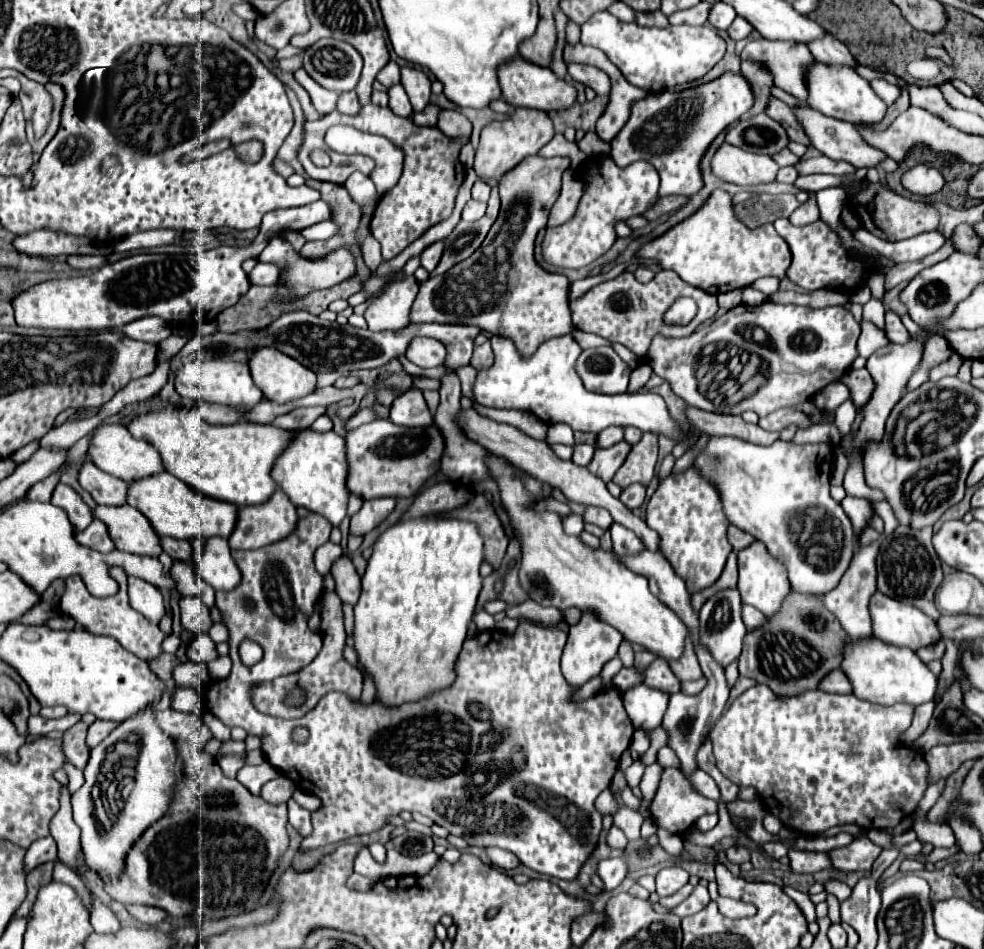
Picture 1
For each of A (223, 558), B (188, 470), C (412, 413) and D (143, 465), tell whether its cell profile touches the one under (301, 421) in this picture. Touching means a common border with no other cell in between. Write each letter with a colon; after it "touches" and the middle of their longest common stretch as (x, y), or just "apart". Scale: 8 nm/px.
A: apart
B: touches (281, 427)
C: apart
D: apart

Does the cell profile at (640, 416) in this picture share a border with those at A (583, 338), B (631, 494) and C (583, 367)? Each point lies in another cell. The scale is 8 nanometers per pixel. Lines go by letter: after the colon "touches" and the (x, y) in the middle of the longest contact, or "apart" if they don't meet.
A: touches (576, 341)
B: apart
C: touches (585, 387)

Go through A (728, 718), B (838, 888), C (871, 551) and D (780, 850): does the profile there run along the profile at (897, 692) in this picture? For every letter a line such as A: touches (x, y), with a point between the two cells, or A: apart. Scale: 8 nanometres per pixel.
A: touches (881, 703)
B: apart
C: touches (863, 642)
D: apart

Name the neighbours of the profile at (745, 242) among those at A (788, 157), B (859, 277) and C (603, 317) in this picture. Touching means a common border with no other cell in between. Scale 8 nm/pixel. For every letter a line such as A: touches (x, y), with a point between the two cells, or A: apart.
A: apart
B: touches (786, 243)
C: touches (688, 283)

